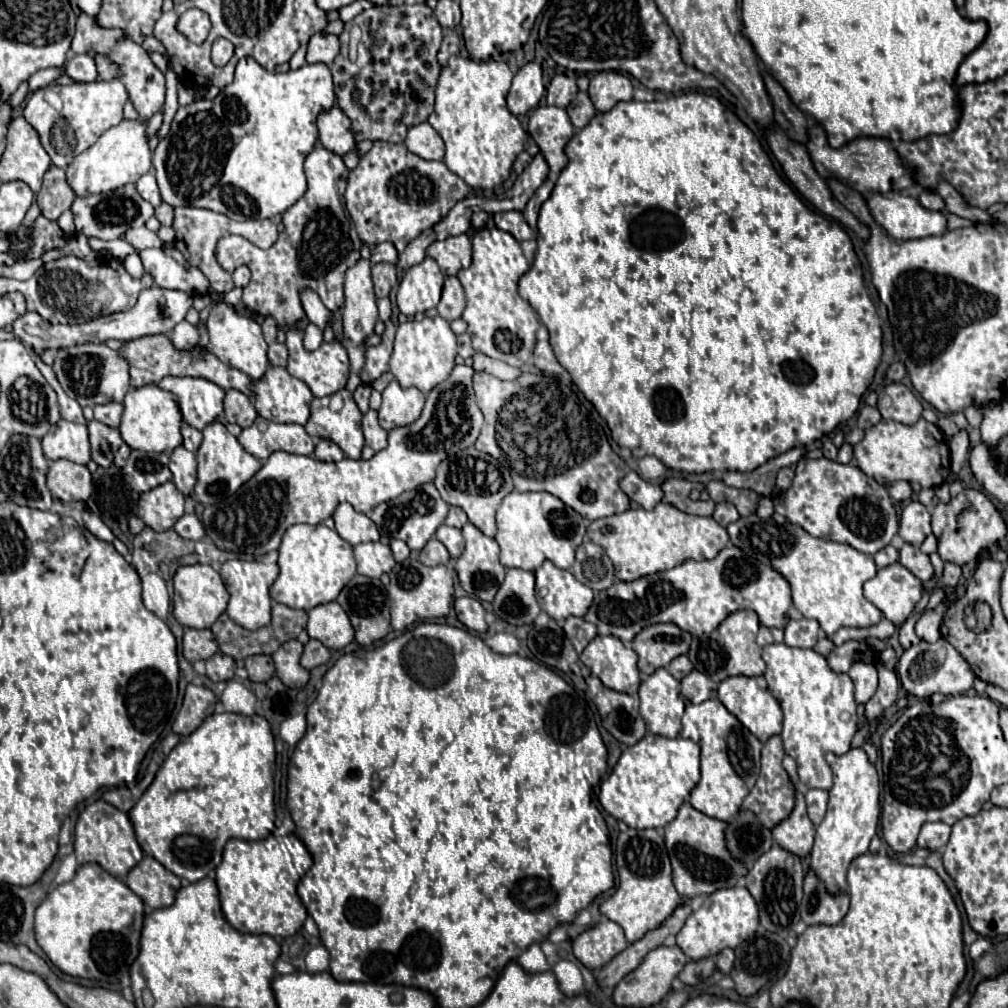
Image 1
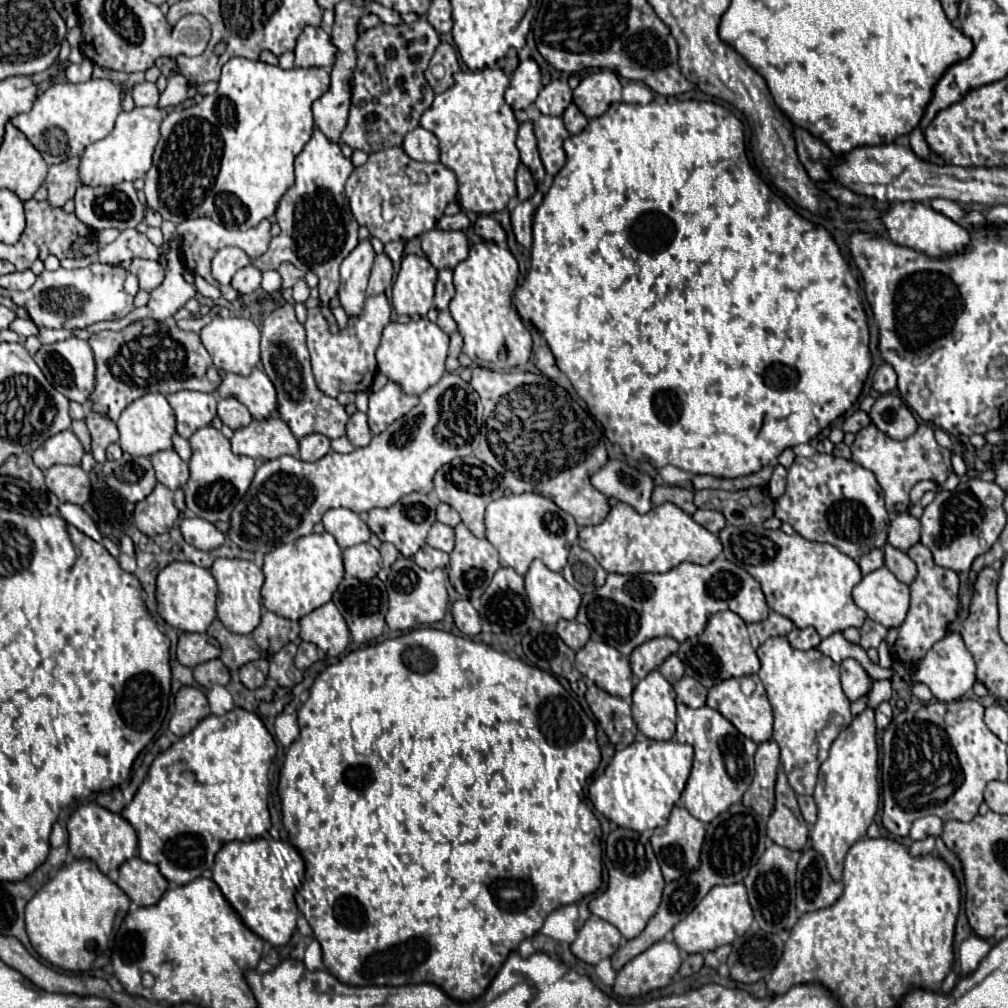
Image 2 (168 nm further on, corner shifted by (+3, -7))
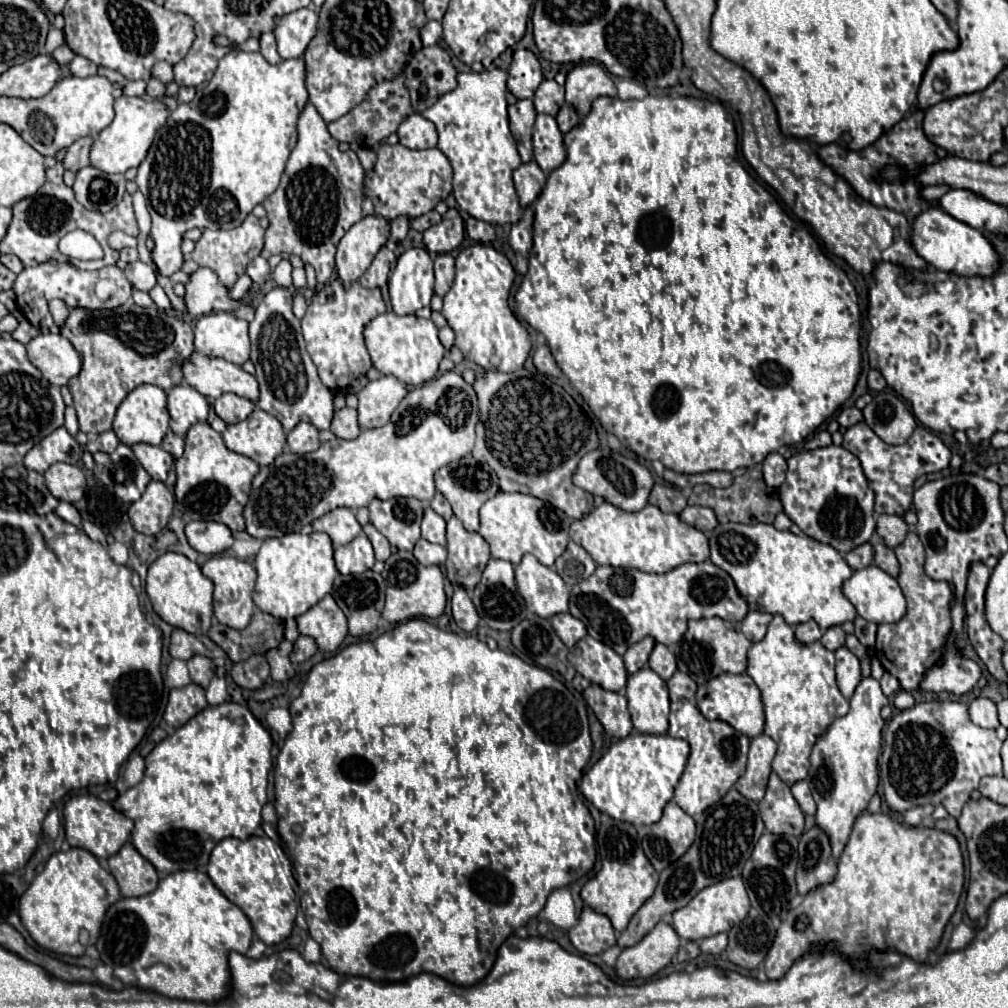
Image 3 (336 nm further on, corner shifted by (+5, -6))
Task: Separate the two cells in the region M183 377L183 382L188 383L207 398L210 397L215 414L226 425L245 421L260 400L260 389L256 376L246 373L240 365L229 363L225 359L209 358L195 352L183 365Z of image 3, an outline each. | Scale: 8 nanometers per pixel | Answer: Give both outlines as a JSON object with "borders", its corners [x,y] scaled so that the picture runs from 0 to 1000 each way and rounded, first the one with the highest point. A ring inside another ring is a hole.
{"borders":[[[[193,349],[182,362],[182,374],[182,379],[205,395],[208,394],[208,399],[221,390],[232,390],[252,401],[258,397],[254,373],[223,356],[207,355]]],[[[221,390],[219,394],[209,398],[213,411],[224,422],[230,422],[243,418],[249,412],[254,401],[232,390]]]]}

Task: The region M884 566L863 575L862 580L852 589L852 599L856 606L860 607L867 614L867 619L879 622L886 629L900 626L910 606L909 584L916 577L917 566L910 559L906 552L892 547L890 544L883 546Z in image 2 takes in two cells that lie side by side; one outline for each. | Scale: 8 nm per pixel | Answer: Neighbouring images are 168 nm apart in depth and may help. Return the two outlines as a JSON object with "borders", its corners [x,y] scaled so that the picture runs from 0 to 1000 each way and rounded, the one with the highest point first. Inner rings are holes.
{"borders":[[[[883,540],[876,542],[877,561],[893,577],[896,579],[904,579],[907,572],[909,572],[910,562],[906,556],[903,555],[899,548],[885,543]]],[[[879,562],[856,570],[845,584],[849,601],[860,609],[860,614],[872,617],[879,624],[893,621],[903,601],[902,580],[893,577]]]]}

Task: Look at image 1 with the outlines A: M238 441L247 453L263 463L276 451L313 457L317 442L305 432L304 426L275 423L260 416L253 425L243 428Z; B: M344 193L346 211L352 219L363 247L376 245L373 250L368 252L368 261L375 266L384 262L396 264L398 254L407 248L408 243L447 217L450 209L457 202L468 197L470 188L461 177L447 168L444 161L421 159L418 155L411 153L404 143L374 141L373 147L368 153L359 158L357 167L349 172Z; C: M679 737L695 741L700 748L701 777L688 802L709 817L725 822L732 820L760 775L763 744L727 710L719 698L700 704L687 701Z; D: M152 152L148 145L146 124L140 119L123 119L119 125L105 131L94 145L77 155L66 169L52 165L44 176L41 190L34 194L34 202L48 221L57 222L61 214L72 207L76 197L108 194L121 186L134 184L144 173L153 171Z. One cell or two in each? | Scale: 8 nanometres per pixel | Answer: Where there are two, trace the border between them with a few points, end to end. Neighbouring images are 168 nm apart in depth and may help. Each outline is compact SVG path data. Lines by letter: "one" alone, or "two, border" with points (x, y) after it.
A: one
B: two, border (376, 245), (379, 242), (388, 241), (398, 253)
C: one
D: two, border (66, 169), (65, 177), (75, 197)

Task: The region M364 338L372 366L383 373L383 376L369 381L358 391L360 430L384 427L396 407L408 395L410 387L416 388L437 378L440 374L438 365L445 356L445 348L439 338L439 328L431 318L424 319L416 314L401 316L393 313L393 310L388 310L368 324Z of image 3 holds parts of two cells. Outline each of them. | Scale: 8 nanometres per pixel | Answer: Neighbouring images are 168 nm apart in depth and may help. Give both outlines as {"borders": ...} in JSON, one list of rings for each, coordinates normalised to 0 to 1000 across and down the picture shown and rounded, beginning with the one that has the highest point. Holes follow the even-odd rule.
{"borders":[[[[385,308],[365,321],[361,335],[369,363],[380,372],[390,372],[404,384],[421,382],[437,371],[435,362],[441,353],[441,345],[437,339],[436,325],[428,315],[398,313]]],[[[380,372],[362,381],[354,391],[357,427],[381,424],[406,387],[390,372]]]]}

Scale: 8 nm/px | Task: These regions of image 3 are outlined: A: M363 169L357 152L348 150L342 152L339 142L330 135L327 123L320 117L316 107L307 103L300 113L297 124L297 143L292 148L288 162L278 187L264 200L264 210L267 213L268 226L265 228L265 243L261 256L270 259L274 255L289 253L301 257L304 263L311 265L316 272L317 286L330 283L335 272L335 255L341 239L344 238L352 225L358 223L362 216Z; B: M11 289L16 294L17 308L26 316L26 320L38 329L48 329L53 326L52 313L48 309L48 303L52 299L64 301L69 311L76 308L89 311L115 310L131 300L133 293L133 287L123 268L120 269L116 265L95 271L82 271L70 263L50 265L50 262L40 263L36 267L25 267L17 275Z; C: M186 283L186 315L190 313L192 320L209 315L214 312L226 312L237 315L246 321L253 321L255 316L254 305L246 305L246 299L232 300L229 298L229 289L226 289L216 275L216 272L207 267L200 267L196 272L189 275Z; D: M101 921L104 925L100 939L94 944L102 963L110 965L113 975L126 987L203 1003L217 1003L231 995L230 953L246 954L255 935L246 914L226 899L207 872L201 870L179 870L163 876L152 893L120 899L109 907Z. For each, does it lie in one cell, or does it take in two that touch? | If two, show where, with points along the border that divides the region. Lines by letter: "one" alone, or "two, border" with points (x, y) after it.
A: one
B: one
C: one
D: one

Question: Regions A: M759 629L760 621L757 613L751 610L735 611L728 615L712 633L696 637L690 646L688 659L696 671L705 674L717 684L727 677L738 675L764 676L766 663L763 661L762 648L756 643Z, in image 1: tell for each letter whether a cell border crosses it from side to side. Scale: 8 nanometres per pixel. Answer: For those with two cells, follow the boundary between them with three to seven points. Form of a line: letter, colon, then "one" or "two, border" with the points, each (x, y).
A: one

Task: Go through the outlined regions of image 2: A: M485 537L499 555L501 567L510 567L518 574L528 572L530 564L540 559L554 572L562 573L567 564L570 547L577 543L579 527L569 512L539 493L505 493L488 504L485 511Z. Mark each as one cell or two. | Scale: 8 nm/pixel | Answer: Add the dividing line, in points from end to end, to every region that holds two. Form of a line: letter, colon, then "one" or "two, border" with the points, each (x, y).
A: one

